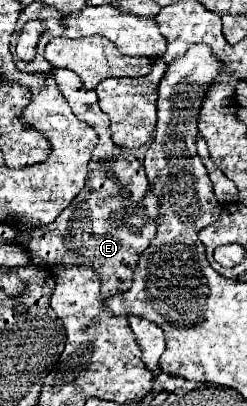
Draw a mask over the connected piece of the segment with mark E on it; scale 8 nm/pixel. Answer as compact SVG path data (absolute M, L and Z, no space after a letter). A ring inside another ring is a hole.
M53 69L57 85L67 99L69 107L81 121L89 123L99 137L99 143L93 149L93 157L89 161L89 175L83 191L73 199L73 203L57 217L55 223L39 229L31 229L25 237L19 235L17 241L25 243L35 265L85 265L93 267L101 275L101 293L103 297L113 297L115 293L125 293L131 287L135 265L139 263L141 253L147 249L151 239L155 237L157 225L145 223L139 233L127 229L121 219L121 211L129 211L143 201L147 191L147 177L143 165L127 151L111 143L109 117L97 105L97 93L83 87L81 79L67 69ZM111 213L117 217L111 219Z

